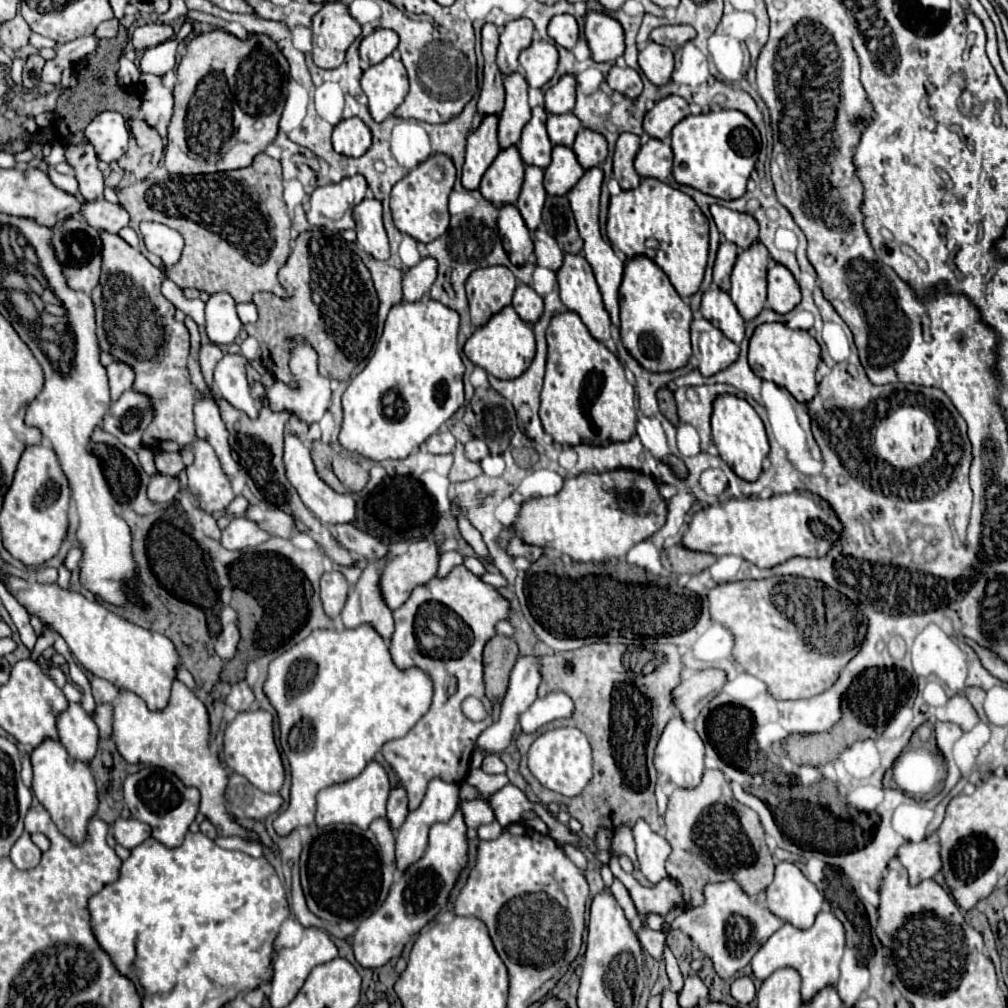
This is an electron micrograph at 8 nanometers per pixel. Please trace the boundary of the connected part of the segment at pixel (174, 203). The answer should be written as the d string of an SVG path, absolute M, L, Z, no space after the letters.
M258 154L246 168L226 170L198 176L162 176L158 180L136 182L118 190L120 206L130 214L130 228L138 232L142 220L162 222L176 228L184 238L184 252L176 266L166 270L168 278L178 288L196 288L208 294L230 292L236 302L250 302L256 292L272 292L280 298L290 294L278 282L278 270L290 254L290 216L282 198L282 168L280 162L268 154Z

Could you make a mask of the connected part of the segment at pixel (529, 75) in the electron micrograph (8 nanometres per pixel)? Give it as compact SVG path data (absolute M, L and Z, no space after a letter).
M534 40L520 54L520 68L530 86L542 88L556 72L558 66L558 50L550 42Z

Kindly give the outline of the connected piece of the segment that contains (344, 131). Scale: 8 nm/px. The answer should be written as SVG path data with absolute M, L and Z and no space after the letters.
M356 116L342 120L334 126L332 144L338 154L354 156L354 158L362 156L370 148L370 142L372 142L372 136L368 126Z

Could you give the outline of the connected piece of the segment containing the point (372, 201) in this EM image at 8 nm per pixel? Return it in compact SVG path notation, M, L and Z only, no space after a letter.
M364 198L354 208L354 220L360 246L374 258L388 260L390 246L383 225L382 202L378 202L376 198Z

